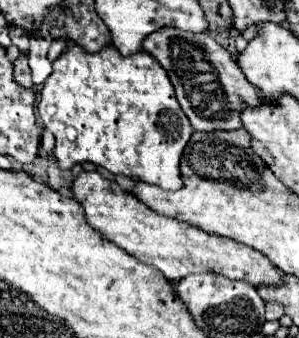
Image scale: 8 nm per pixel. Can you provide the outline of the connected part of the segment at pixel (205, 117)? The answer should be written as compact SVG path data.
M161 27L143 41L143 49L169 73L177 101L197 131L241 129L241 103L259 105L257 89L247 83L247 77L239 71L239 63L207 31L195 35L191 31L179 31L177 27Z

